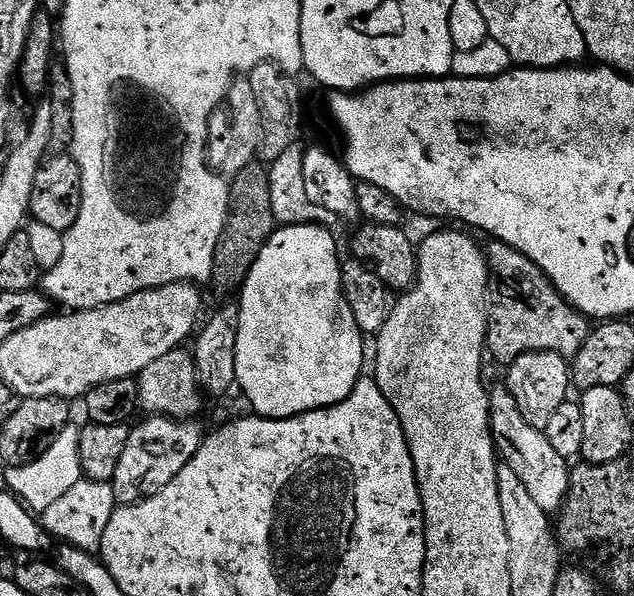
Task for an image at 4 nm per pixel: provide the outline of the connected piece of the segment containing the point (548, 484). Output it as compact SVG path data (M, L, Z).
M505 385L492 386L489 391L491 400L491 436L495 438L496 452L501 456L502 462L518 479L525 484L525 490L533 496L533 501L545 512L558 513L563 509L563 503L569 493L571 484L571 467L568 460L561 457L549 445L544 432L533 429L529 421L525 421L521 409L517 409L517 401L513 401L513 393Z

